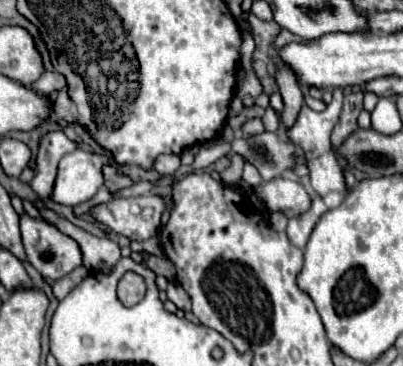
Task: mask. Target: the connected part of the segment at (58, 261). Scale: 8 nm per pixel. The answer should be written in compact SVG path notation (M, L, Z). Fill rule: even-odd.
M27 213L19 217L19 225L27 259L43 277L55 281L81 265L79 245L53 225L29 217ZM47 251L51 251L51 259L41 257Z

